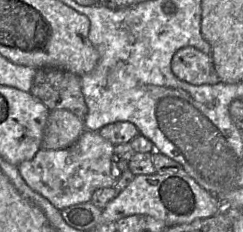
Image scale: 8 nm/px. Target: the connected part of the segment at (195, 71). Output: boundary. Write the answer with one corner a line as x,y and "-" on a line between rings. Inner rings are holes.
192,46
183,47
173,55
171,70
177,78
192,85
212,85
220,81
211,56

